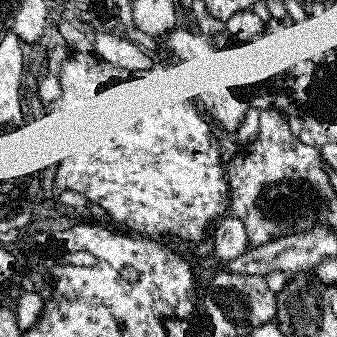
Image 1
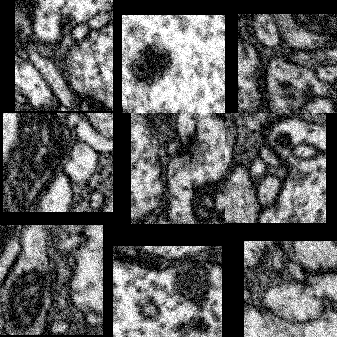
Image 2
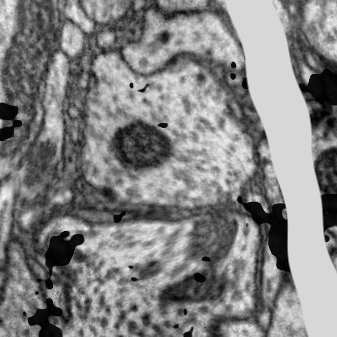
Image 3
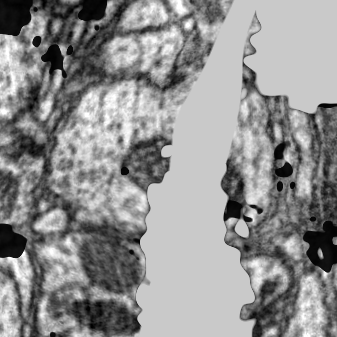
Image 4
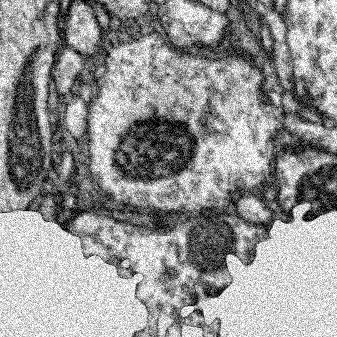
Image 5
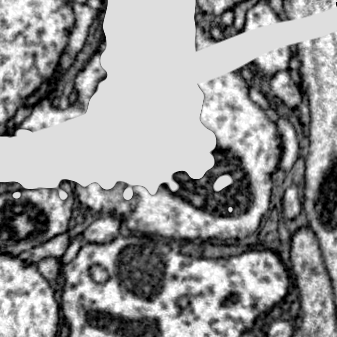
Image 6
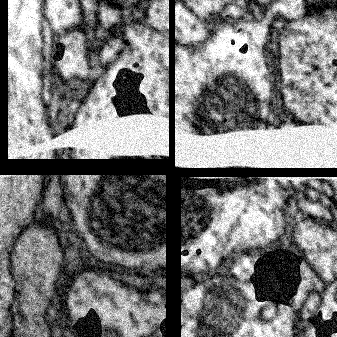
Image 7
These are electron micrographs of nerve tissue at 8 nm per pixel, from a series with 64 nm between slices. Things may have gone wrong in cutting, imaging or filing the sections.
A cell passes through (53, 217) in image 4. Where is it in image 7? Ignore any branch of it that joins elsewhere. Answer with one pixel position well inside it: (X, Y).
(245, 268)

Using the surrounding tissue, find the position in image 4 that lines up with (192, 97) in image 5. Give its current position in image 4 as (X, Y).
(131, 113)

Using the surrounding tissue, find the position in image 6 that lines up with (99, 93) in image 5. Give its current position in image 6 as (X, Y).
(260, 123)

